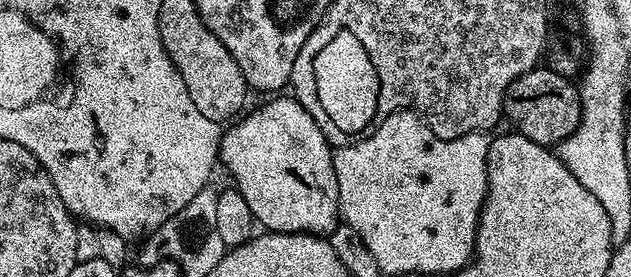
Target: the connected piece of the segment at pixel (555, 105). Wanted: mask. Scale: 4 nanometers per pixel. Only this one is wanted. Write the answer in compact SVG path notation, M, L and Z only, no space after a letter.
M537 66L510 82L504 95L503 115L512 123L509 125L530 138L530 142L558 146L572 135L580 121L580 89L569 77L551 66Z

